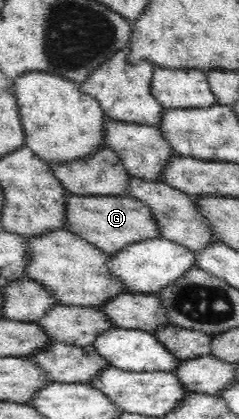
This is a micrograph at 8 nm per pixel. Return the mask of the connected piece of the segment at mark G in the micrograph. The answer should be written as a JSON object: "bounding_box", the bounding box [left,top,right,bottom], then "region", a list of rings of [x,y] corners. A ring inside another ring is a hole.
{"bounding_box":[65,193,160,253],"region":[[[69,193],[65,197],[65,230],[74,236],[106,252],[118,253],[134,243],[148,239],[160,239],[157,223],[150,208],[134,197],[126,196],[81,196]]]}

